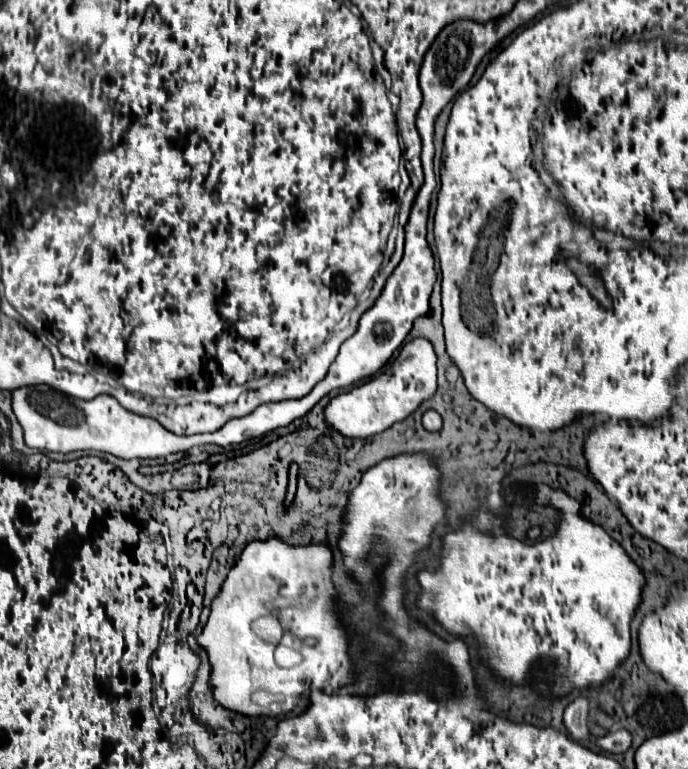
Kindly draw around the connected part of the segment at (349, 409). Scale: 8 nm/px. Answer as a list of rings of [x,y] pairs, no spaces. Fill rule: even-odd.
[[[416,338],[408,342],[388,370],[366,380],[364,384],[334,396],[324,408],[326,428],[336,430],[344,438],[368,438],[384,432],[394,422],[408,418],[424,400],[436,392],[436,354],[428,340]]]

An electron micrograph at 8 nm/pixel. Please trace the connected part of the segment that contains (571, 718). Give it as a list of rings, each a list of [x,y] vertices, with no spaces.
[[[580,696],[574,702],[570,702],[564,710],[564,724],[566,724],[568,732],[572,734],[572,738],[576,738],[576,740],[594,740],[588,734],[588,726],[586,726],[588,706],[590,706],[590,700]]]

